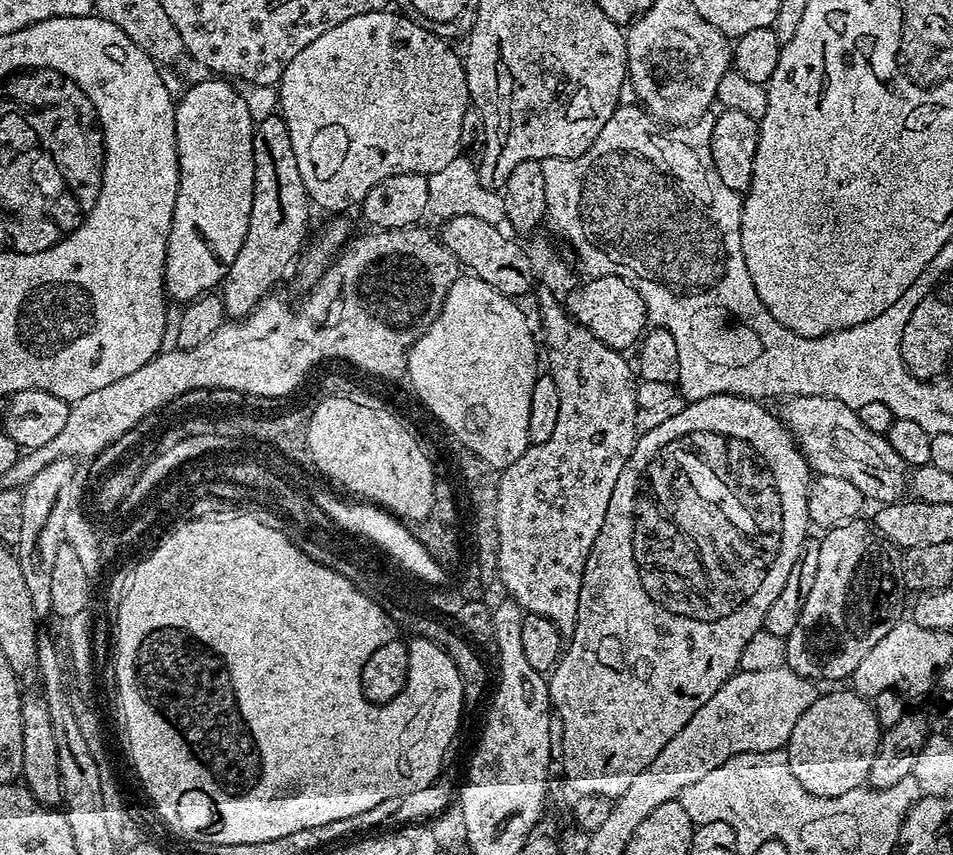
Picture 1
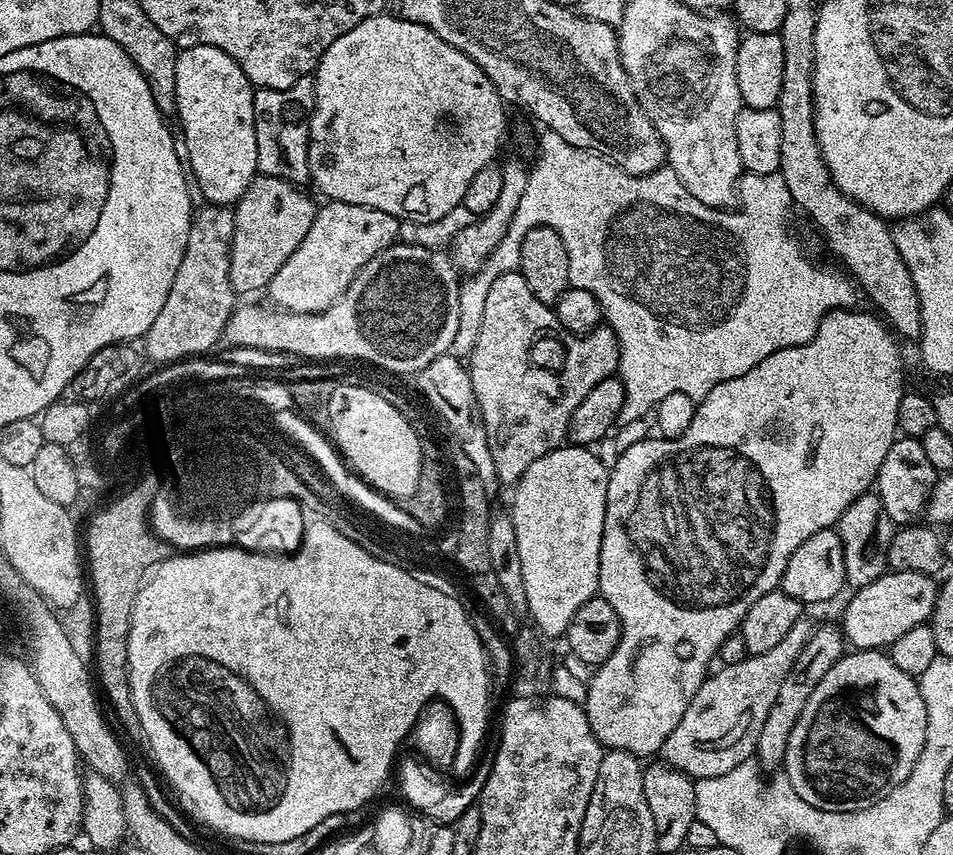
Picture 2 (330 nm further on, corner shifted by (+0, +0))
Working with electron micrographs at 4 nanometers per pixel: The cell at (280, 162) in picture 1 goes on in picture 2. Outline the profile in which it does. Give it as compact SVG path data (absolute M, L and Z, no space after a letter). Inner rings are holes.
M311 75L298 78L286 90L256 88L254 98L254 130L258 158L256 167L263 175L277 176L291 184L304 186L309 183L308 131L312 121L312 107L316 101L316 81Z

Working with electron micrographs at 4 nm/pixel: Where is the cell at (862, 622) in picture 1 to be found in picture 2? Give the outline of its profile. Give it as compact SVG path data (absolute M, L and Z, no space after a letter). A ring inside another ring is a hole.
M824 624L813 631L810 642L802 646L798 654L798 662L790 666L790 674L782 678L782 686L778 689L778 698L774 698L774 706L770 706L770 714L766 714L766 722L762 722L762 734L758 734L755 759L761 769L776 770L784 763L786 746L790 742L790 734L794 734L794 726L798 726L798 718L802 718L802 710L806 710L806 702L810 694L814 694L814 686L826 678L826 670L834 666L846 654L846 641L843 631L832 624Z

